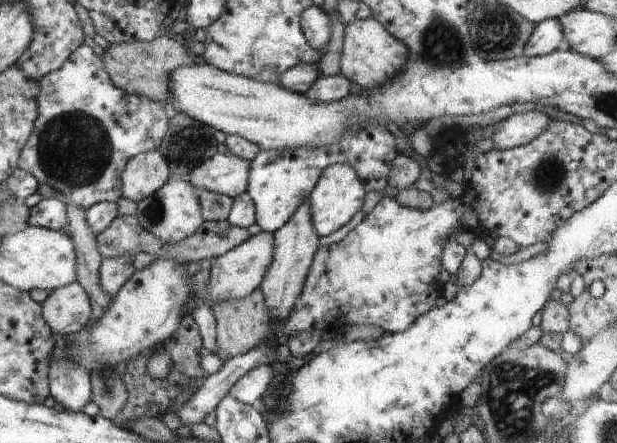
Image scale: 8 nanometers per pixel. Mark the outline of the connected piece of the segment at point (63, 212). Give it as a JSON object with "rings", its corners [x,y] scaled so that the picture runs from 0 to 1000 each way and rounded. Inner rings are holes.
{"rings":[[[89,445],[70,449],[49,474],[47,508],[91,524],[107,524],[110,517],[112,479],[105,454]]]}

